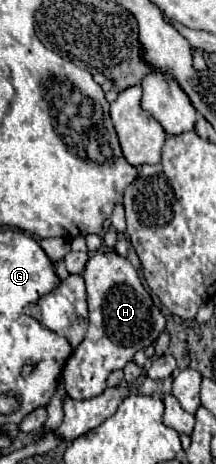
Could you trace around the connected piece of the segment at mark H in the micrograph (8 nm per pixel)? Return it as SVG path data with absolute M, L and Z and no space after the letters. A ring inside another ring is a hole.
M95 250L83 270L89 302L89 330L65 364L65 390L73 400L89 400L103 394L105 380L113 370L133 360L137 350L145 350L165 328L161 310L143 288L133 264L115 250Z

